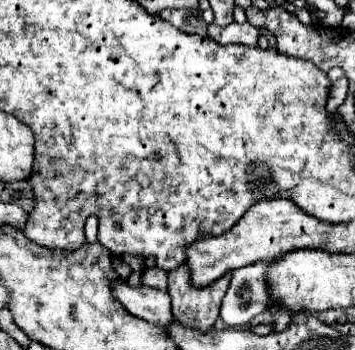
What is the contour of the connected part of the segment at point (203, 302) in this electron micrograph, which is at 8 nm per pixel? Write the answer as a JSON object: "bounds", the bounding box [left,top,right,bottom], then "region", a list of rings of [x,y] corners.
{"bounds":[168,264,232,332],"region":[[[186,264],[178,266],[174,272],[168,272],[168,294],[172,296],[172,314],[182,326],[190,326],[198,332],[212,330],[218,320],[218,308],[226,288],[230,286],[232,272],[226,272],[222,280],[206,288],[192,288],[188,282]]]}

